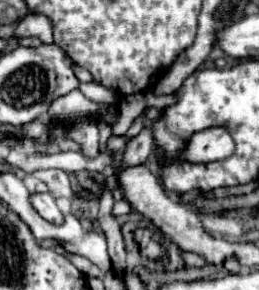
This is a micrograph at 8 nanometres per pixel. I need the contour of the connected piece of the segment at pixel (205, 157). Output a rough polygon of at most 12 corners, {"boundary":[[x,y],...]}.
{"boundary":[[226,129],[192,137],[182,159],[210,163],[234,153]]}

